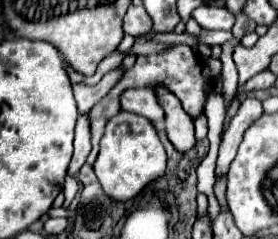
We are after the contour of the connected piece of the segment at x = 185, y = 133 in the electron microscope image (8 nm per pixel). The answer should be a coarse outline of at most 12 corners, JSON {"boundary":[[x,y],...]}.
{"boundary":[[156,91],[178,153],[196,145],[194,123],[170,91]]}

